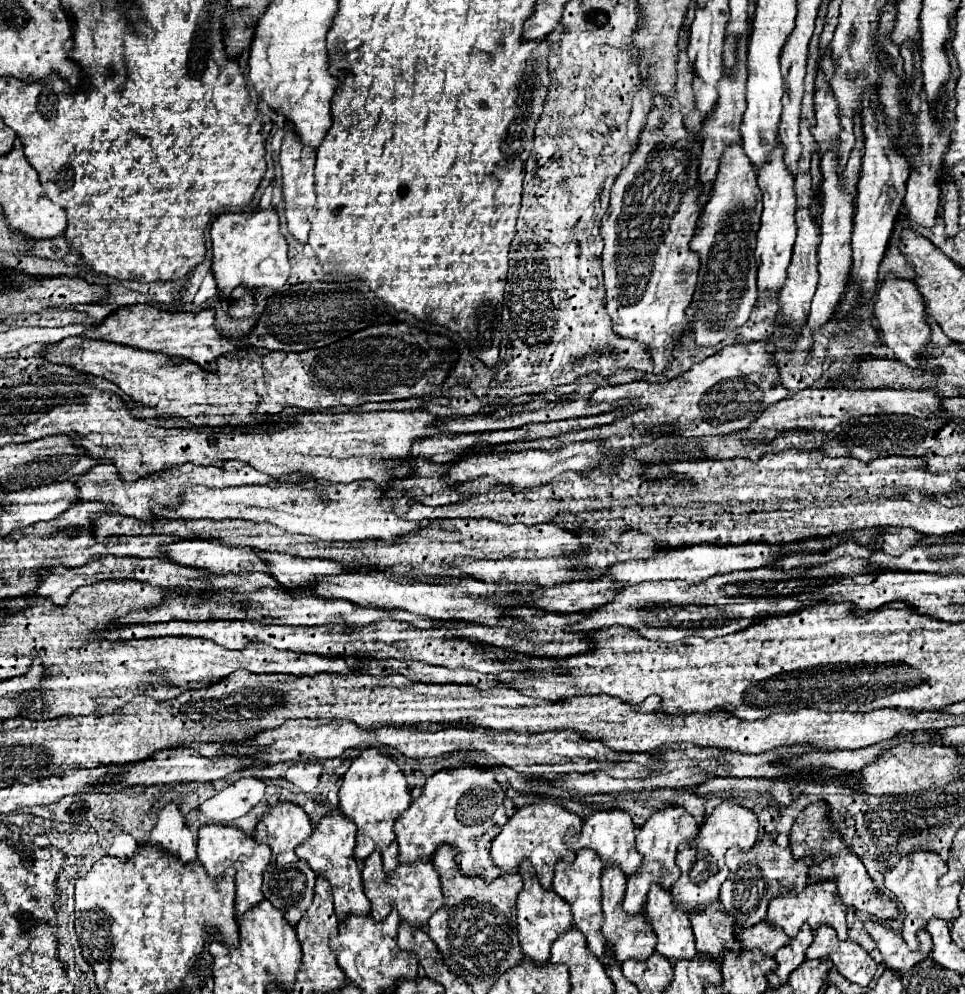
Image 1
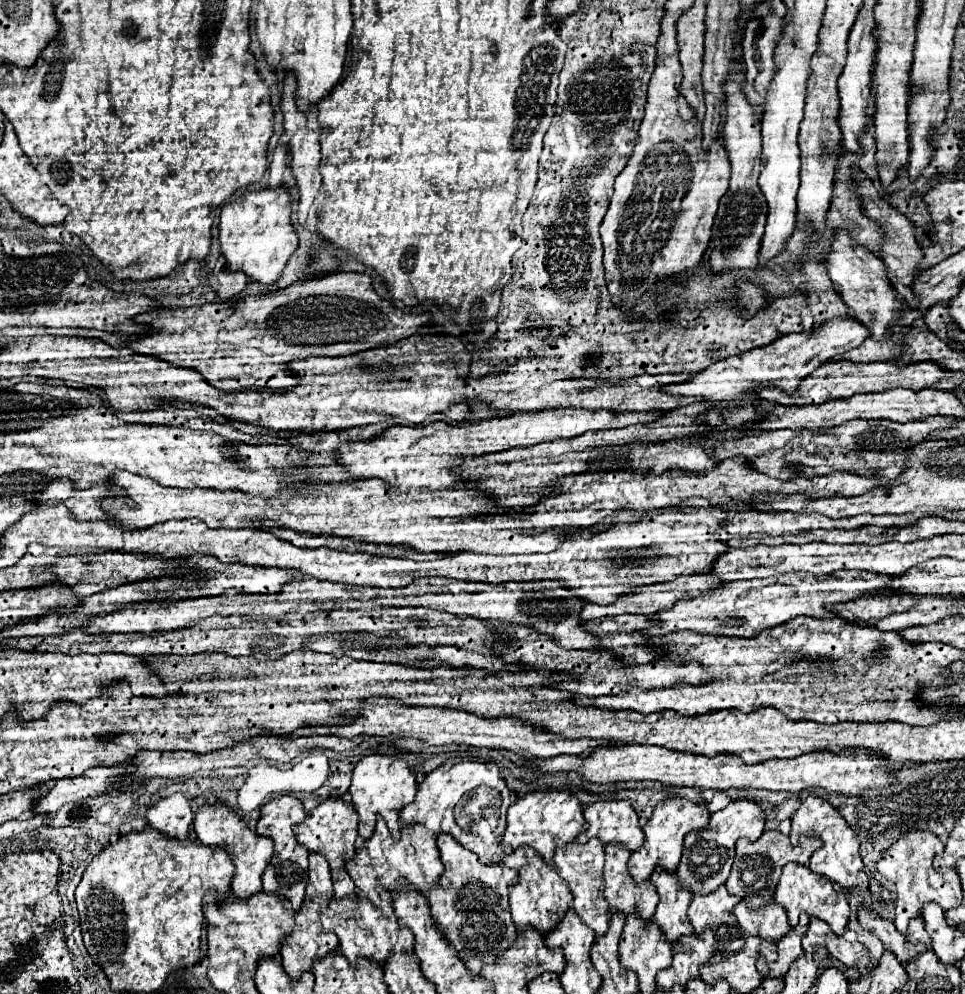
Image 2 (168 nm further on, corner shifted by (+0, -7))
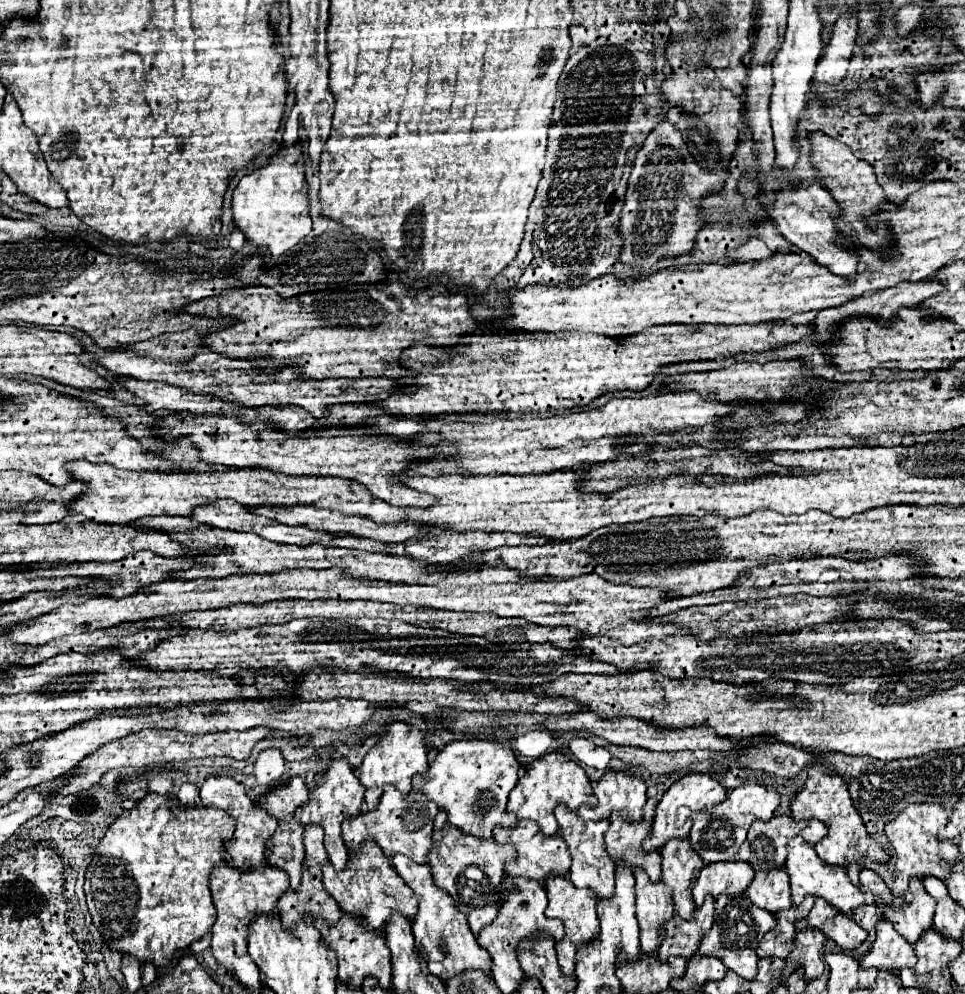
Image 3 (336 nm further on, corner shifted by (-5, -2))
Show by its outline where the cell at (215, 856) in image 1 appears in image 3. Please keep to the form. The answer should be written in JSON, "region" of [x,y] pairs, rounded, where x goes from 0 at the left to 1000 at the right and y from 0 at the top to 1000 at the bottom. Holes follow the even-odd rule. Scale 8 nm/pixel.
{"region":[[[219,781],[210,787],[208,791],[208,807],[212,813],[227,813],[233,815],[239,823],[244,823],[246,833],[241,843],[235,847],[235,857],[239,861],[239,869],[246,875],[268,875],[277,869],[275,863],[275,855],[277,855],[277,847],[283,841],[283,837],[287,835],[287,827],[285,823],[281,823],[277,817],[273,817],[270,813],[266,813],[266,809],[262,809],[258,805],[258,801],[254,799],[252,789],[244,787],[237,781]]]}

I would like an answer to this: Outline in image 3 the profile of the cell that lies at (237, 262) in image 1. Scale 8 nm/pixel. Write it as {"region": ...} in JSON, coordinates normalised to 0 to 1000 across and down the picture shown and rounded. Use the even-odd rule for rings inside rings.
{"region":[[[310,147],[289,151],[279,167],[252,177],[248,187],[241,193],[241,223],[244,229],[254,235],[258,243],[264,247],[277,249],[281,260],[289,260],[291,256],[304,252],[320,233],[320,199],[318,199],[318,183],[316,183],[316,161]]]}

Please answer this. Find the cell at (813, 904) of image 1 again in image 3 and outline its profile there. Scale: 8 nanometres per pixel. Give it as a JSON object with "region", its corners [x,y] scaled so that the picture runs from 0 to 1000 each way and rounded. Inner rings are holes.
{"region":[[[822,843],[818,849],[816,849],[816,867],[813,867],[813,873],[818,877],[818,883],[820,883],[820,901],[822,901],[822,909],[830,909],[832,903],[836,899],[840,901],[849,901],[849,903],[855,903],[861,911],[865,911],[872,920],[882,920],[886,918],[894,907],[896,907],[896,901],[890,893],[886,893],[878,881],[878,875],[874,871],[859,871],[855,867],[849,865],[847,857],[842,855],[842,851],[836,851],[832,847],[832,843]]]}

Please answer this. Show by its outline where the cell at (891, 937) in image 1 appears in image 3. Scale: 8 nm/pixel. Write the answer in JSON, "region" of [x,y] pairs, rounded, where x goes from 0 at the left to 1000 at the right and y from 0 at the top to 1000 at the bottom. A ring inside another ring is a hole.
{"region":[[[894,873],[892,879],[890,879],[890,883],[892,883],[892,887],[903,895],[903,899],[907,901],[907,911],[909,911],[909,915],[913,918],[913,922],[915,922],[919,928],[923,928],[923,930],[927,932],[927,936],[930,936],[942,950],[948,950],[959,938],[963,938],[963,936],[967,934],[969,905],[959,897],[954,885],[944,885],[942,897],[946,899],[946,905],[944,905],[944,907],[936,907],[934,903],[927,903],[927,901],[923,899],[923,895],[915,889],[915,885],[913,885],[907,877]]]}

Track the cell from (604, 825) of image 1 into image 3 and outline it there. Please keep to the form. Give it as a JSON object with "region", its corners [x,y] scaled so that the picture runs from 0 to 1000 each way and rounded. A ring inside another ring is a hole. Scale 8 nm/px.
{"region":[[[629,777],[617,791],[615,799],[619,801],[621,809],[617,813],[602,811],[598,819],[608,825],[625,825],[637,817],[650,817],[654,829],[666,827],[664,813],[670,807],[668,801],[668,787],[664,783],[652,781],[648,777]]]}

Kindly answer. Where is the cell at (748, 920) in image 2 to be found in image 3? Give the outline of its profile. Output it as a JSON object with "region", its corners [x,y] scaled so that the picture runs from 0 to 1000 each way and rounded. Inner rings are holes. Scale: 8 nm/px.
{"region":[[[813,873],[799,877],[782,877],[782,883],[772,899],[782,911],[793,913],[799,920],[805,920],[811,913],[822,911]]]}

